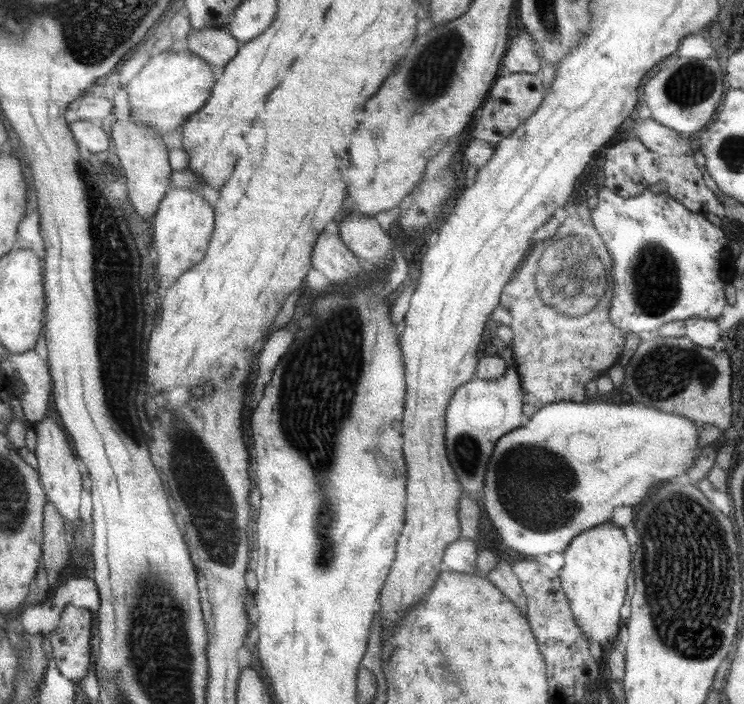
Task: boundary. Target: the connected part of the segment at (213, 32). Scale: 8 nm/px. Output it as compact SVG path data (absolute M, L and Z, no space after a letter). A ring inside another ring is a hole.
M225 28L193 30L187 42L187 50L193 50L195 54L209 60L217 72L235 60L235 56L241 52L241 46L243 42Z

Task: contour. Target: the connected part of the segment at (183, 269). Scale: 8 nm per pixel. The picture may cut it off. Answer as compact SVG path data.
M175 188L165 196L161 208L155 216L153 226L153 252L159 256L159 282L177 282L181 276L191 272L197 264L205 260L211 248L211 240L217 232L217 218L215 208L201 198L195 190L181 190Z

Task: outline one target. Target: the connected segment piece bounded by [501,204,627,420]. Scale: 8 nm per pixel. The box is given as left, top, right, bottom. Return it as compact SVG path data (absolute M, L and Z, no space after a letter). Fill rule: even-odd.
M579 204L577 214L567 218L557 236L553 236L547 244L533 246L517 276L505 286L501 298L501 306L515 318L511 326L515 334L511 350L515 352L515 366L525 380L527 420L537 416L537 412L549 404L587 402L587 384L593 378L607 374L607 370L617 362L627 334L609 320L611 302L613 258L609 256L605 238L593 222L593 210ZM575 302L587 302L591 312L569 312L575 308ZM565 314L579 314L579 318L567 318Z

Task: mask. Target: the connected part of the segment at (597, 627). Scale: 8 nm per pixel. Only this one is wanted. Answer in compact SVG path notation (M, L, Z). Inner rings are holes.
M611 520L577 536L563 556L565 566L561 568L559 576L563 578L565 592L573 600L577 622L599 652L599 648L613 642L621 630L619 608L625 598L625 578L631 570L627 534L623 534L621 526Z

